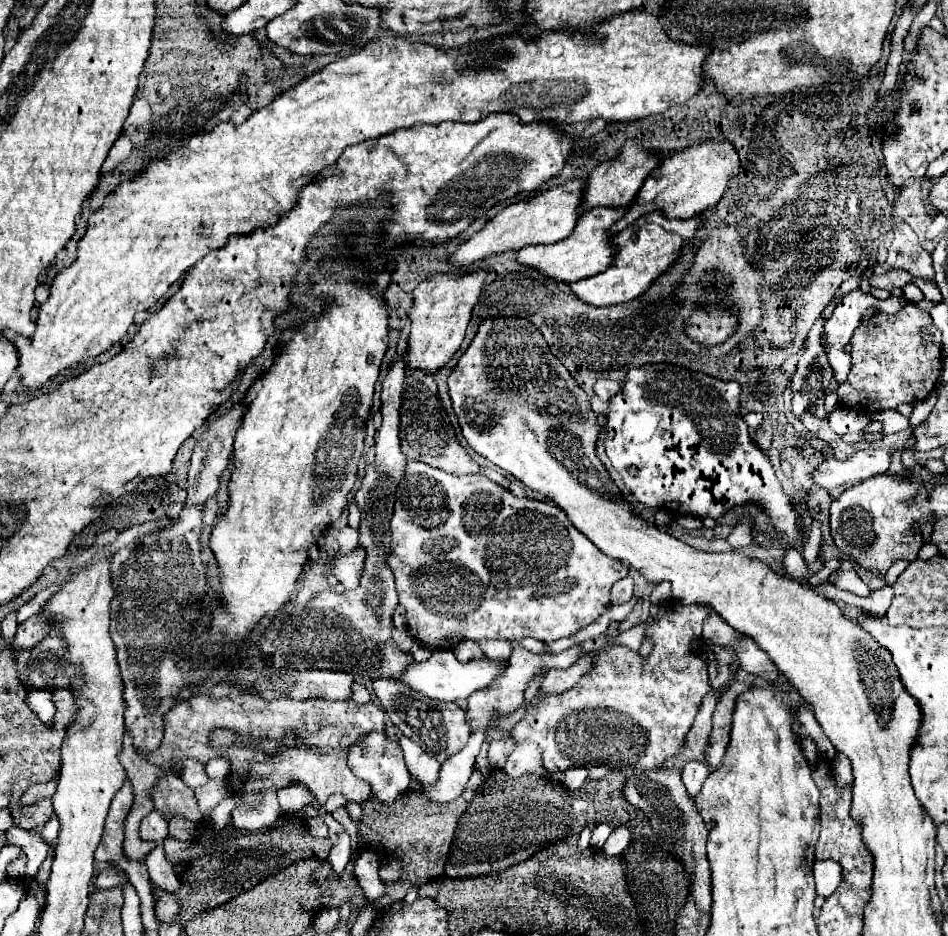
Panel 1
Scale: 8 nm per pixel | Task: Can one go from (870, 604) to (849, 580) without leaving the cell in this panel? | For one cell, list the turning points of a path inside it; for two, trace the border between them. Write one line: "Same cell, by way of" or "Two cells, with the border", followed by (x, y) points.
Two cells, with the border (829, 581), (840, 590), (854, 593), (862, 598), (867, 598), (873, 591)

